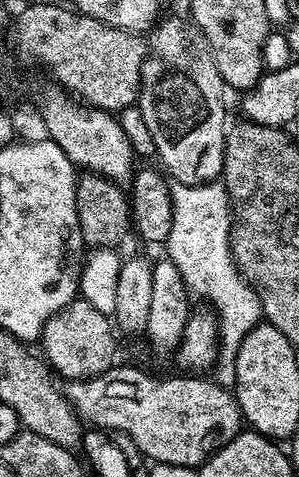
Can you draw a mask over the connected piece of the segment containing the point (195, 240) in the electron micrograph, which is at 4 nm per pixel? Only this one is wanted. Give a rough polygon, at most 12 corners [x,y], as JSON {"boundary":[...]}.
{"boundary":[[218,180],[171,185],[165,253],[218,319],[216,378],[233,383],[260,296],[230,251]]}

